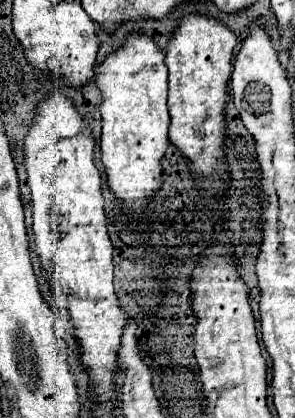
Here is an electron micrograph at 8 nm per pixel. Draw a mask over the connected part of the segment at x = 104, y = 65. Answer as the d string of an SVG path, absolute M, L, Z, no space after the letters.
M132 31L124 37L124 43L98 65L94 81L102 93L100 149L108 185L114 195L124 201L124 209L142 213L146 199L150 199L162 183L160 159L168 147L168 69L164 65L164 53L152 37Z

